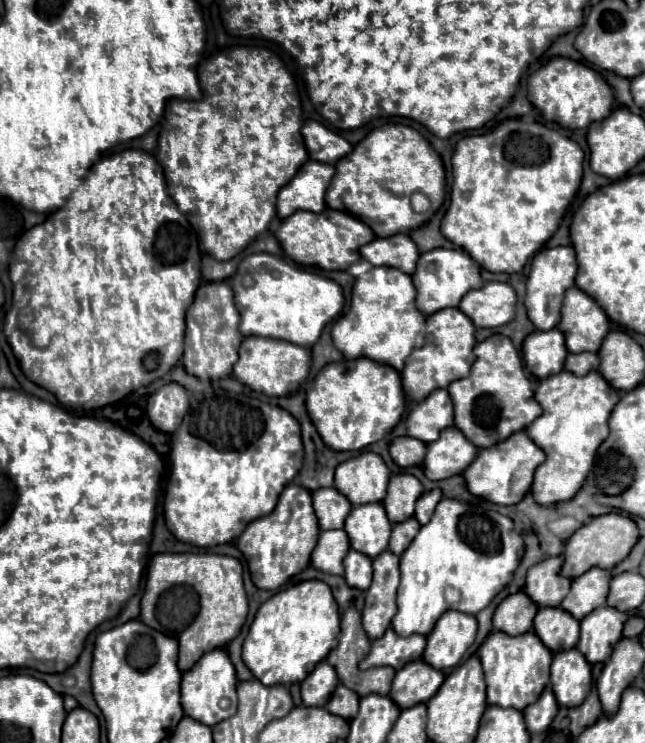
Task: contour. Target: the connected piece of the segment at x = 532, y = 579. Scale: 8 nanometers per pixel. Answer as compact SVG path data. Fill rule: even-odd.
M548 557L528 569L524 591L536 605L560 605L560 601L566 597L572 579L562 575L562 557Z

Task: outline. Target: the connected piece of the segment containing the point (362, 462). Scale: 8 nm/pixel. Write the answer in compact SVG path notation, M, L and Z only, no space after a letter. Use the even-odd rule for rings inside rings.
M364 451L364 453L360 453L336 467L334 487L340 493L344 493L344 497L348 497L348 501L352 501L352 505L356 507L356 505L364 505L368 501L384 501L388 479L390 479L390 471L388 471L384 459L378 453Z

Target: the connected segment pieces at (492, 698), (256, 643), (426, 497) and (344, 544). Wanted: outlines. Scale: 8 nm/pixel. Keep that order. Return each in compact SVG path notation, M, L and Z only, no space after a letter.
M494 631L486 637L486 641L478 649L478 657L484 667L486 691L488 691L488 703L500 705L500 707L514 707L524 709L540 693L550 681L550 663L552 663L552 651L536 637L534 631L522 633L522 635L508 635L502 631Z
M302 581L288 589L278 591L260 605L250 631L242 645L242 657L248 669L264 685L292 685L326 659L330 649L336 647L340 633L340 611L324 581Z
M432 489L432 491L426 491L420 501L416 501L416 513L414 517L420 521L420 525L426 525L438 505L438 501L442 499L442 491L440 489Z
M344 529L322 531L318 545L312 551L312 567L332 575L344 575L342 559L346 557L348 549L350 549L350 541Z

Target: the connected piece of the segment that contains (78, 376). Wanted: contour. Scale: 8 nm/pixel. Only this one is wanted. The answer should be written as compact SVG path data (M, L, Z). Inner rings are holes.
M126 149L120 153L108 155L104 159L101 157L92 165L90 173L82 179L80 187L76 187L74 191L68 203L64 201L64 207L60 207L62 209L41 213L46 214L48 219L28 229L14 247L12 265L10 265L10 279L14 283L14 305L10 309L12 315L6 315L4 333L16 359L20 361L24 375L30 381L54 393L56 399L64 403L66 407L98 409L98 407L124 399L128 393L136 391L142 385L150 385L154 379L164 377L180 361L182 349L184 349L184 313L188 305L192 303L192 293L200 285L200 249L198 249L196 231L192 229L184 213L178 211L176 203L170 199L166 191L166 179L164 179L164 171L160 169L160 163L146 151Z

